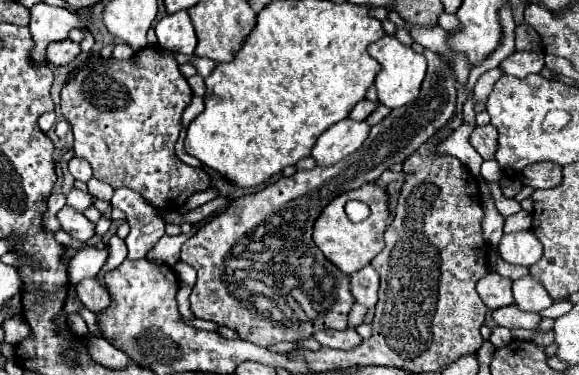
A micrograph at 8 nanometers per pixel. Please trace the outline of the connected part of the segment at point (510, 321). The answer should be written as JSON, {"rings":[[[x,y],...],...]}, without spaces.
{"rings":[[[516,304],[506,306],[506,308],[500,308],[500,310],[494,310],[492,316],[494,316],[494,322],[496,322],[498,326],[504,326],[504,328],[508,328],[508,330],[512,330],[512,328],[538,330],[538,324],[540,324],[540,320],[542,320],[540,314],[522,312]]]}

